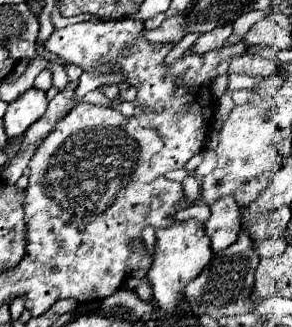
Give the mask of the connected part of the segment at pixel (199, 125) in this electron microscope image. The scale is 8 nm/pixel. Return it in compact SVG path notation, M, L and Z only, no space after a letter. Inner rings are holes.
M119 19L119 21L83 21L83 23L75 23L75 25L69 25L65 29L55 29L51 39L47 41L45 49L55 53L57 57L73 63L73 65L79 65L83 71L87 73L107 73L107 71L113 71L113 73L121 73L125 75L125 81L133 87L137 87L139 95L135 97L135 119L147 127L147 129L155 129L159 133L159 137L163 139L163 151L155 155L155 159L151 161L151 167L159 173L159 175L165 175L167 171L171 169L181 169L193 155L201 153L203 151L203 145L205 145L205 135L209 133L209 121L211 121L211 115L215 111L215 101L213 101L213 95L211 95L211 83L213 79L217 77L217 67L223 63L223 61L229 61L229 59L235 59L235 57L241 57L247 49L245 41L239 41L235 45L227 45L227 47L221 47L221 49L213 49L213 51L207 51L207 53L195 53L191 49L185 51L185 55L177 61L173 61L171 65L165 63L165 57L167 53L175 47L173 43L151 43L147 39L143 39L143 23L141 21L135 21L135 19Z

